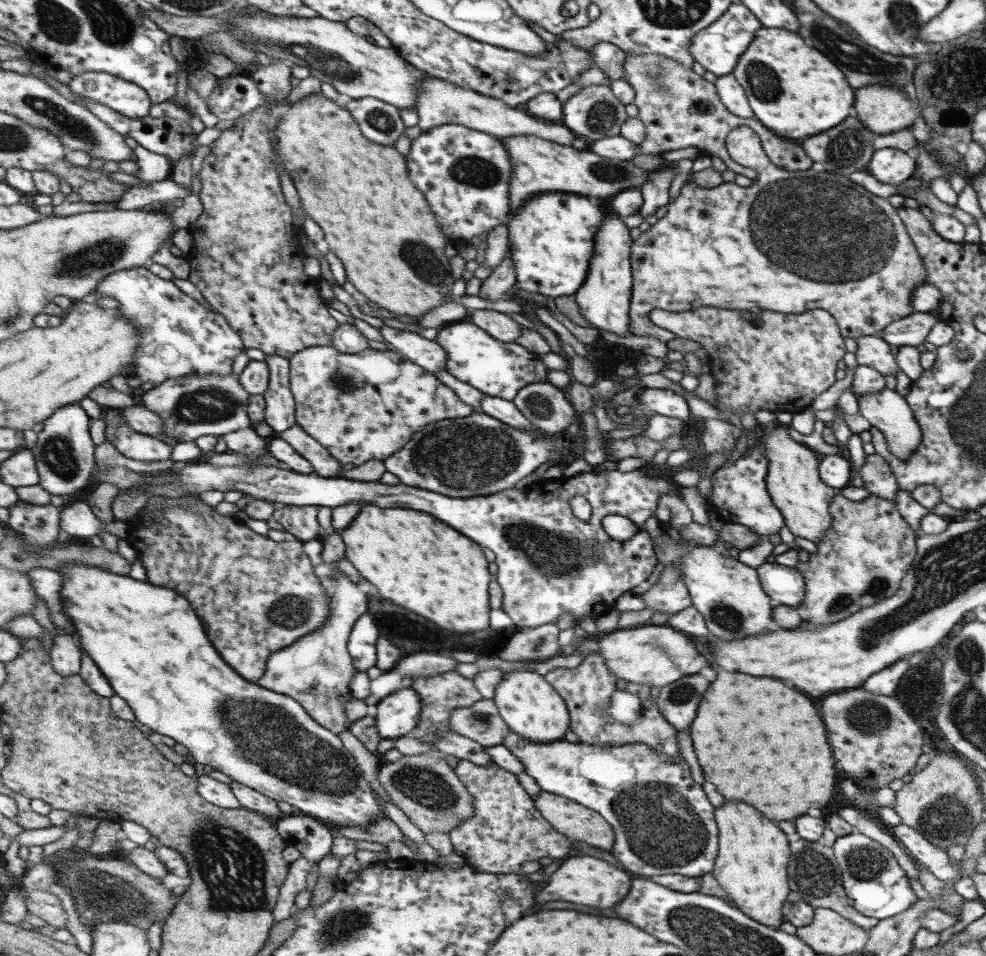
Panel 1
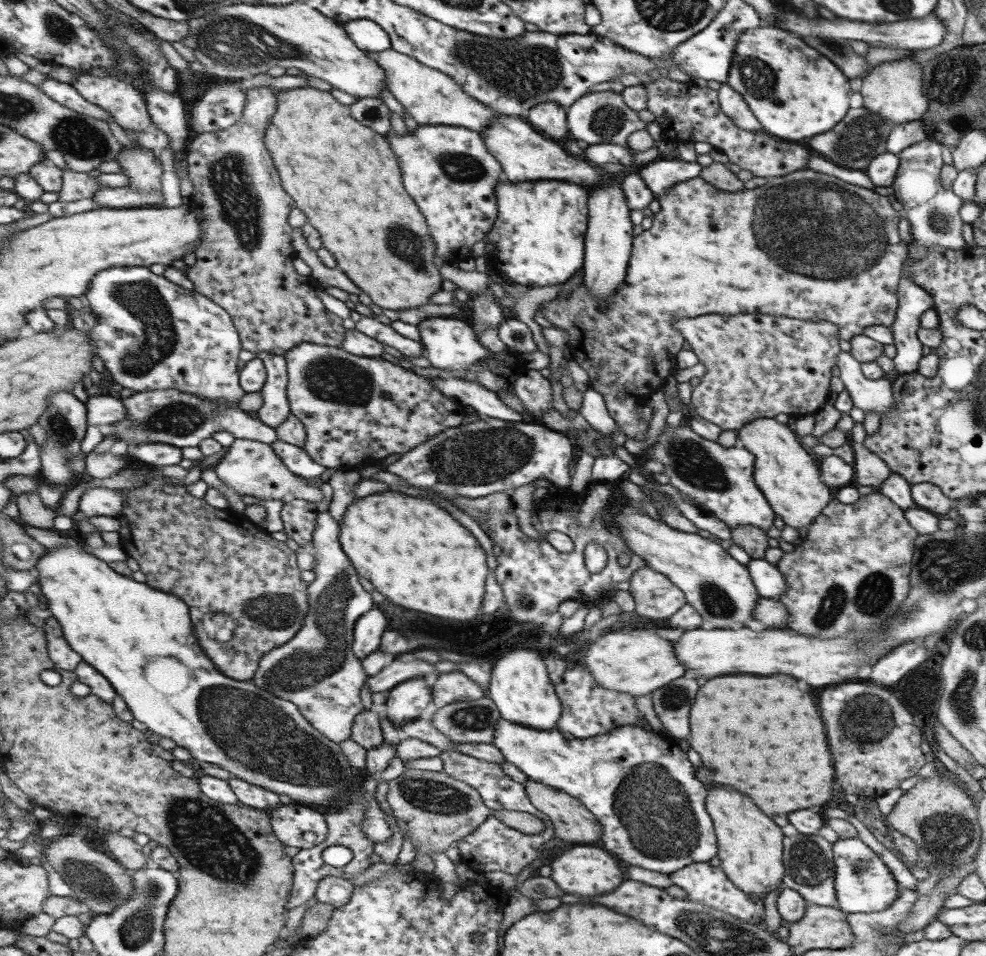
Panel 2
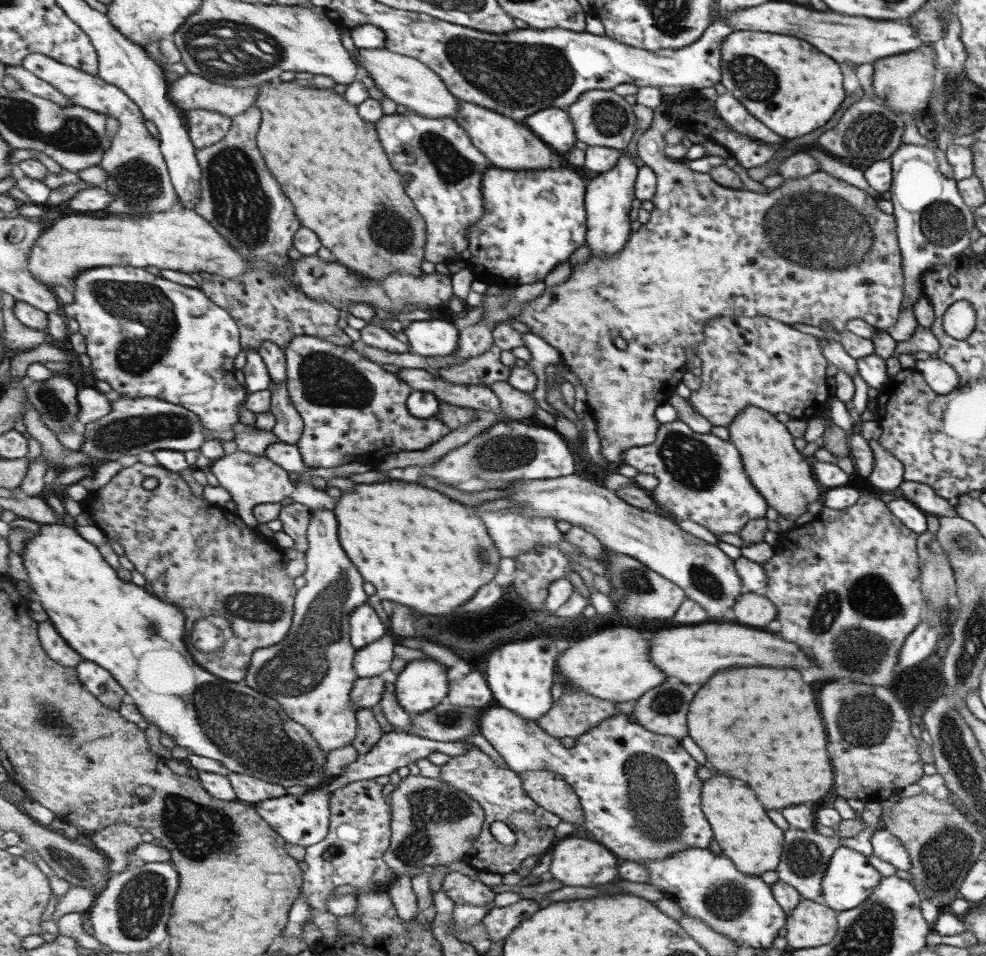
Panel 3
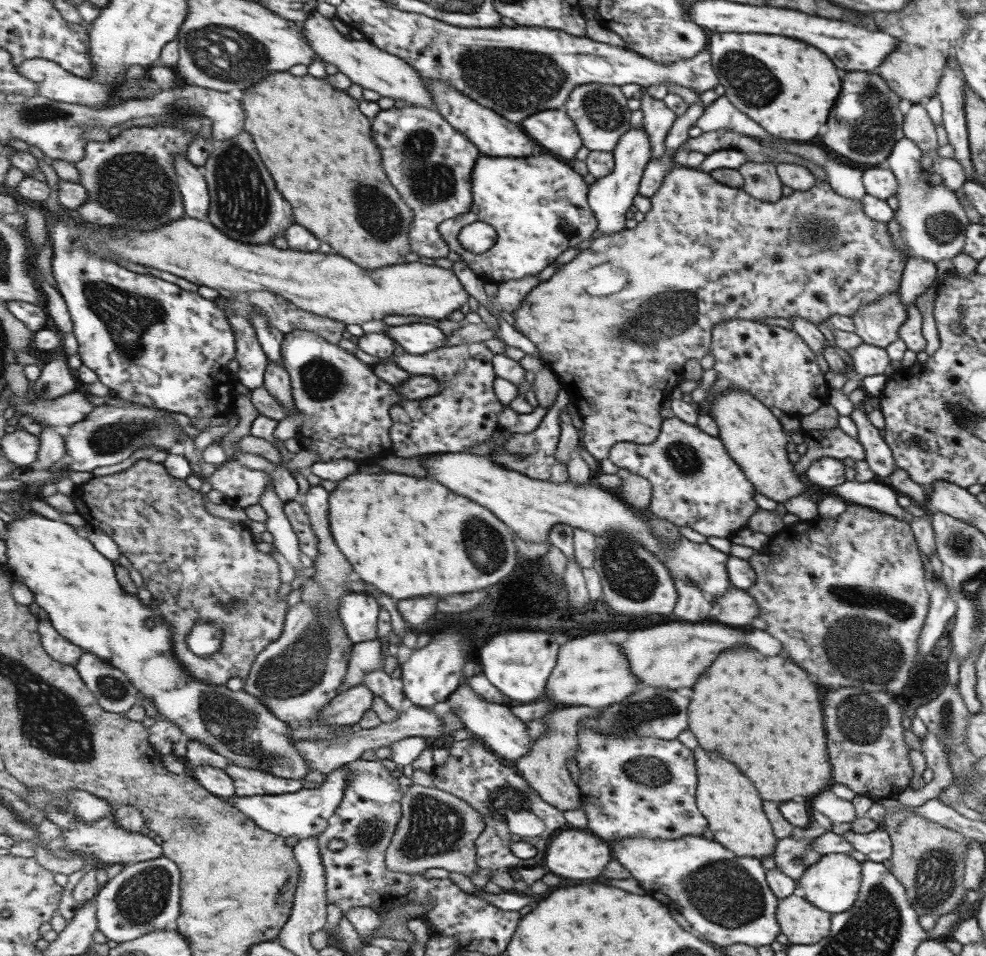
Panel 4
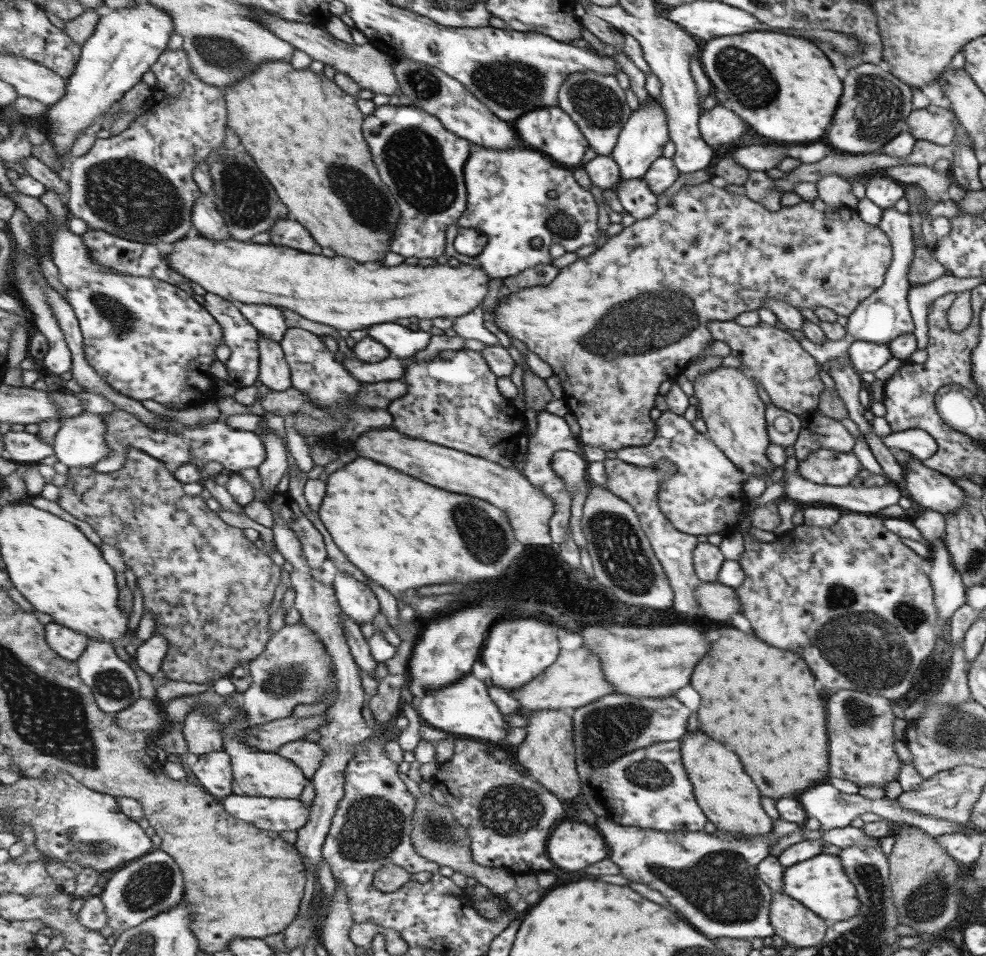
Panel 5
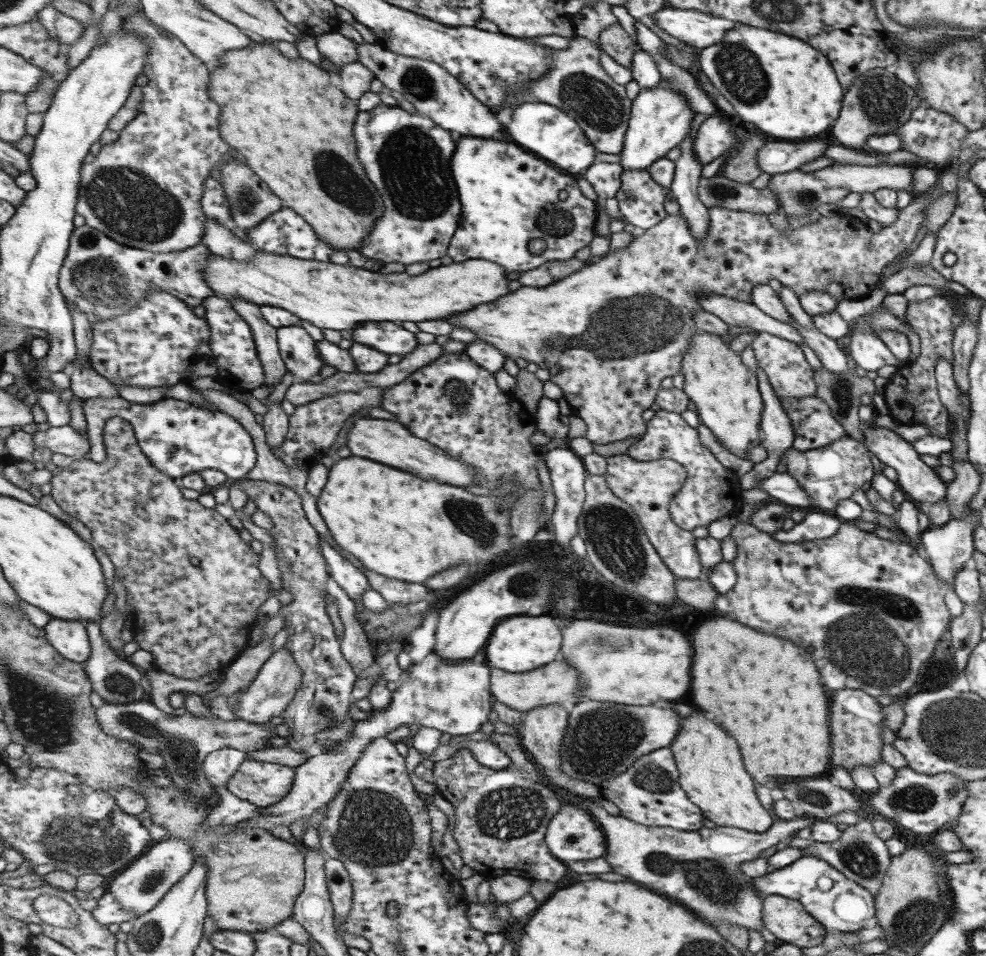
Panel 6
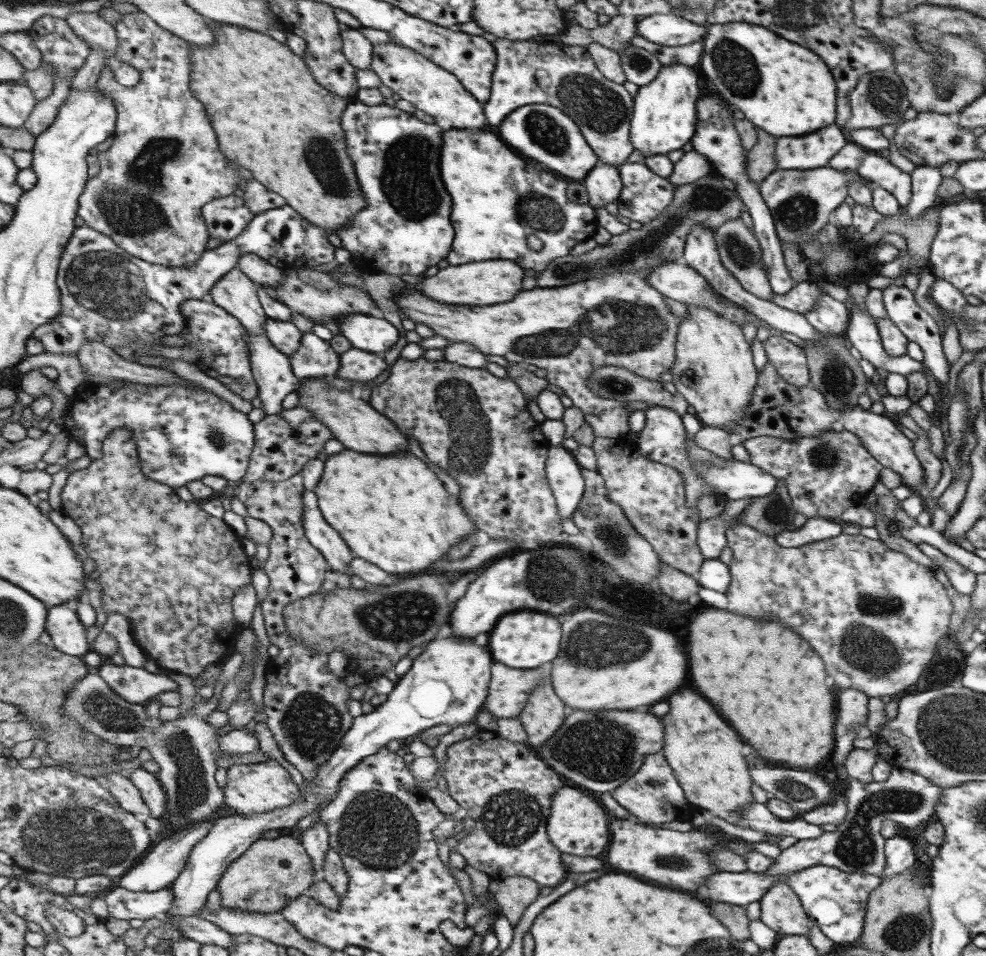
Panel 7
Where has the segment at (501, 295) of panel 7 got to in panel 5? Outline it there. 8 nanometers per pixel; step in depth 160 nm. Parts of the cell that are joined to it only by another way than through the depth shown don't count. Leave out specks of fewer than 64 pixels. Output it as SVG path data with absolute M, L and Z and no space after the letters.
M200 231L190 232L189 237L177 241L168 254L171 266L179 274L200 284L208 293L221 295L234 303L260 304L288 308L313 322L331 325L337 330L361 330L373 324L393 322L397 318L411 318L415 321L421 318L454 319L465 316L479 308L489 290L489 276L486 270L477 266L459 264L453 267L447 264L421 267L401 263L384 267L360 263L353 258L323 256L323 254L300 252L299 250L272 244L253 244L234 239L217 241L207 239Z

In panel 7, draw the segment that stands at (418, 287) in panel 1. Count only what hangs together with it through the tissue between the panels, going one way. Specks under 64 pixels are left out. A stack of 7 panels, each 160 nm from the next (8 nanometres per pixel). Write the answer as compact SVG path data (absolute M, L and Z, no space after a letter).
M211 22L217 24L217 42L209 48L199 48L197 45L191 45L192 49L192 90L205 106L209 106L209 114L213 114L213 126L217 130L217 136L221 138L221 150L225 150L227 158L235 160L239 166L251 170L259 182L265 182L269 190L285 197L289 206L292 206L297 212L300 212L307 220L321 228L337 232L344 229L344 226L352 225L357 213L361 212L368 205L367 198L364 197L364 191L361 188L360 180L357 180L353 162L347 154L347 142L345 142L345 130L341 128L341 120L344 120L345 110L348 109L353 101L349 97L335 94L328 87L317 84L317 79L312 73L311 67L304 61L304 57L294 54L289 46L281 44L276 38L271 38L263 32L253 32L251 29L237 28L237 26L223 26L224 23Z

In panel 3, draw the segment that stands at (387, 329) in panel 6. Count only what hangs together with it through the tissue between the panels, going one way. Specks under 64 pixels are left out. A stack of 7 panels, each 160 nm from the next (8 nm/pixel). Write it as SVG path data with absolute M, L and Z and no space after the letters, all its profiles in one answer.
M426 319L404 324L401 334L409 334L410 350L426 357L447 357L456 353L461 341L461 332L452 321Z

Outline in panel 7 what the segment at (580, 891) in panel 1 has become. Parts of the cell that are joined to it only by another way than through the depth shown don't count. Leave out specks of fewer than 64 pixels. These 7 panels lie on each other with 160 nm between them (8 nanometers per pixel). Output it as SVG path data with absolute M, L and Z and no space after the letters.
M565 786L560 788L552 798L552 816L549 819L548 833L561 852L577 854L577 856L599 856L611 842L609 830L609 814L605 812L587 790Z

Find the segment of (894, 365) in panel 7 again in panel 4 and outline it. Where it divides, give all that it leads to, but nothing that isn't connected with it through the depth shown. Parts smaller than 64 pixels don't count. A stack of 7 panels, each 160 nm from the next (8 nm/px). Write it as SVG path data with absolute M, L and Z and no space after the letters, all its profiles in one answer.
M861 343L854 349L847 350L847 354L851 357L852 368L854 368L855 374L850 375L840 389L844 395L858 388L857 382L862 377L881 374L883 370L889 368L890 361L885 353L885 349L878 346Z

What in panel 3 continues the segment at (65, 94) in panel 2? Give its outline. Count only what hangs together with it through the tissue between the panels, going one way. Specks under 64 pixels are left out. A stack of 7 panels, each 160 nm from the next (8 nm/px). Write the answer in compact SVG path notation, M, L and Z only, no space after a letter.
M21 65L6 66L5 75L13 77L17 82L21 83L23 89L33 93L35 96L46 98L56 104L61 104L61 106L75 106L68 99L68 96L65 96L56 86L39 78Z

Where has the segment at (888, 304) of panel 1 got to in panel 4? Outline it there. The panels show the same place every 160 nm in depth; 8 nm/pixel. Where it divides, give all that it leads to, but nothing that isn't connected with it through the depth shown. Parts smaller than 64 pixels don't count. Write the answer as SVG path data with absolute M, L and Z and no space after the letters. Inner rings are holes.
M642 87L642 112L644 114L643 128L652 143L653 159L663 157L666 154L665 137L672 129L676 115L664 106L662 100L657 100L648 91L647 87ZM675 165L671 167L657 194L652 196L652 209L645 213L645 218L634 229L625 229L611 236L596 235L591 248L579 253L575 262L569 262L559 270L559 276L555 274L551 280L539 284L523 299L520 307L513 313L513 325L539 347L544 366L557 373L561 379L563 389L569 393L571 403L584 422L581 443L600 461L610 458L612 448L617 443L650 445L657 440L665 420L661 417L661 407L667 407L670 394L677 390L685 361L700 359L710 352L711 332L719 321L733 318L752 321L758 318L788 320L791 317L801 317L817 325L826 322L832 314L850 317L860 306L868 305L891 291L897 291L906 260L893 247L886 223L867 218L859 200L842 197L831 190L826 181L814 180L813 187L809 190L795 190L775 202L767 202L751 198L738 188L717 183L709 173Z

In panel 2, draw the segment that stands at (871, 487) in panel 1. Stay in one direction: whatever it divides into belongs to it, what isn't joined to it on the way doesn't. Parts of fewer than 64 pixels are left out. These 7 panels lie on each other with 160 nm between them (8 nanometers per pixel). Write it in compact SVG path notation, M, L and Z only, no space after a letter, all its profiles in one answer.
M850 440L854 461L852 462L853 476L855 482L861 486L878 488L880 482L887 478L890 468L876 454L867 450L861 443Z

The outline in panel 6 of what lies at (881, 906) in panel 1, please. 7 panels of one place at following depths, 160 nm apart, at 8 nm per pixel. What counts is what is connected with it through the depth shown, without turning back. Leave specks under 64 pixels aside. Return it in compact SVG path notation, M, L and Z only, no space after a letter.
M801 856L784 868L770 871L765 876L752 878L750 882L763 898L776 894L802 904L804 911L816 919L827 931L856 932L872 924L874 916L874 898L872 894L856 882L845 878L829 866L829 863L811 856Z

